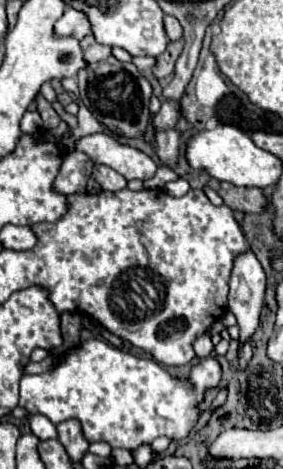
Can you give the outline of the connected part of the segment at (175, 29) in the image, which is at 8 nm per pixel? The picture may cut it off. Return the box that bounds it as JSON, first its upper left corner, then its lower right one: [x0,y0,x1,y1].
[164,16,184,42]

